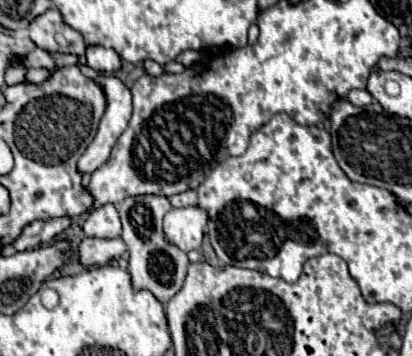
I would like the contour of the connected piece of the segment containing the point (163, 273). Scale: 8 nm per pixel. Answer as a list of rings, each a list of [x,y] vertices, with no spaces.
[[[145,195],[145,197],[135,197],[135,199],[125,199],[119,203],[119,217],[123,225],[121,239],[127,245],[129,251],[129,265],[127,271],[131,275],[131,287],[133,291],[147,289],[151,291],[157,301],[163,305],[183,287],[189,259],[187,253],[179,251],[177,247],[171,247],[163,239],[163,217],[171,209],[171,203],[167,197],[155,197],[155,195]]]

